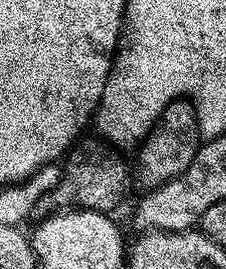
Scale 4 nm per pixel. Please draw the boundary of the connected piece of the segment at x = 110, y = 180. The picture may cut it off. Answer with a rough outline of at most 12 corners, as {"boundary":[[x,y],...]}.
{"boundary":[[106,142],[66,153],[32,221],[81,208],[114,213],[127,164]]}

